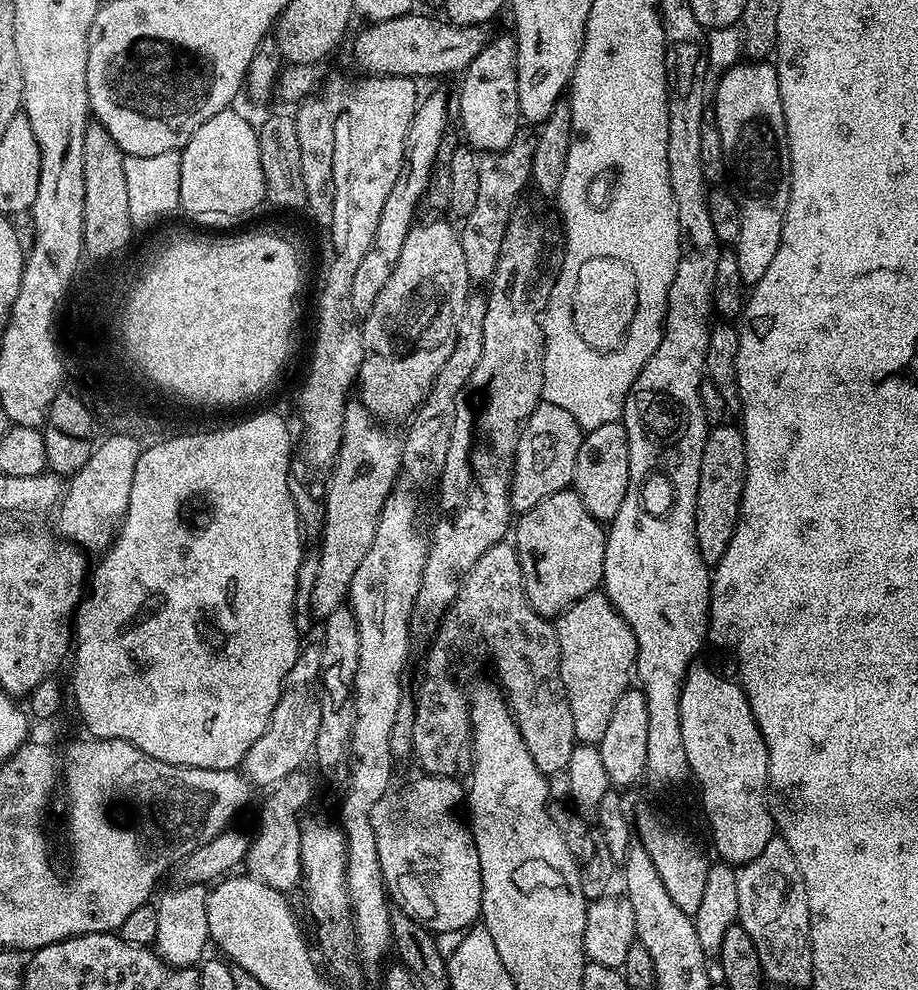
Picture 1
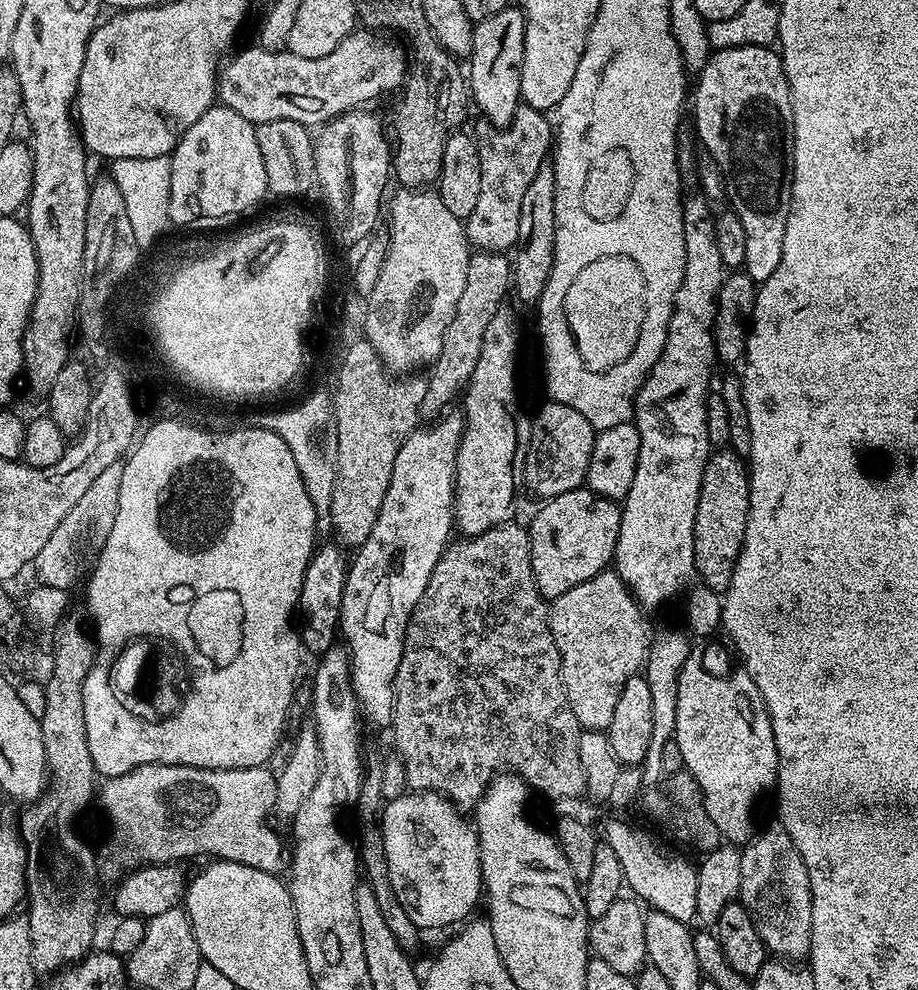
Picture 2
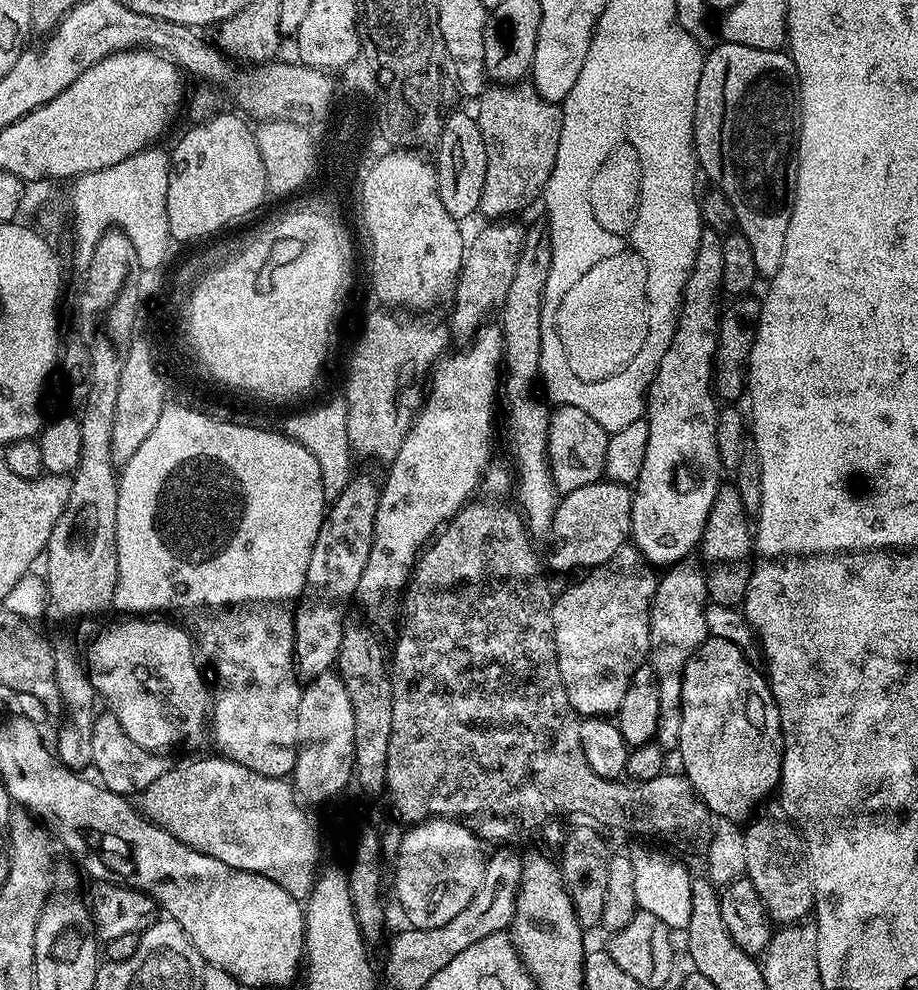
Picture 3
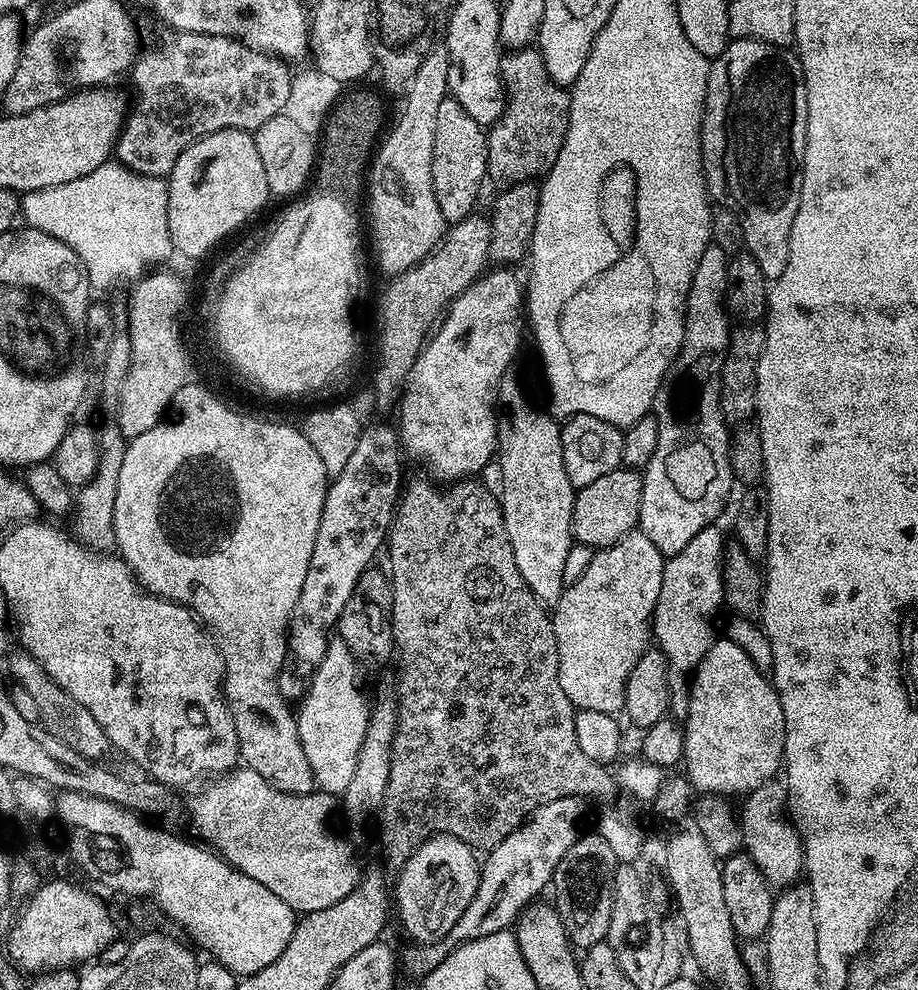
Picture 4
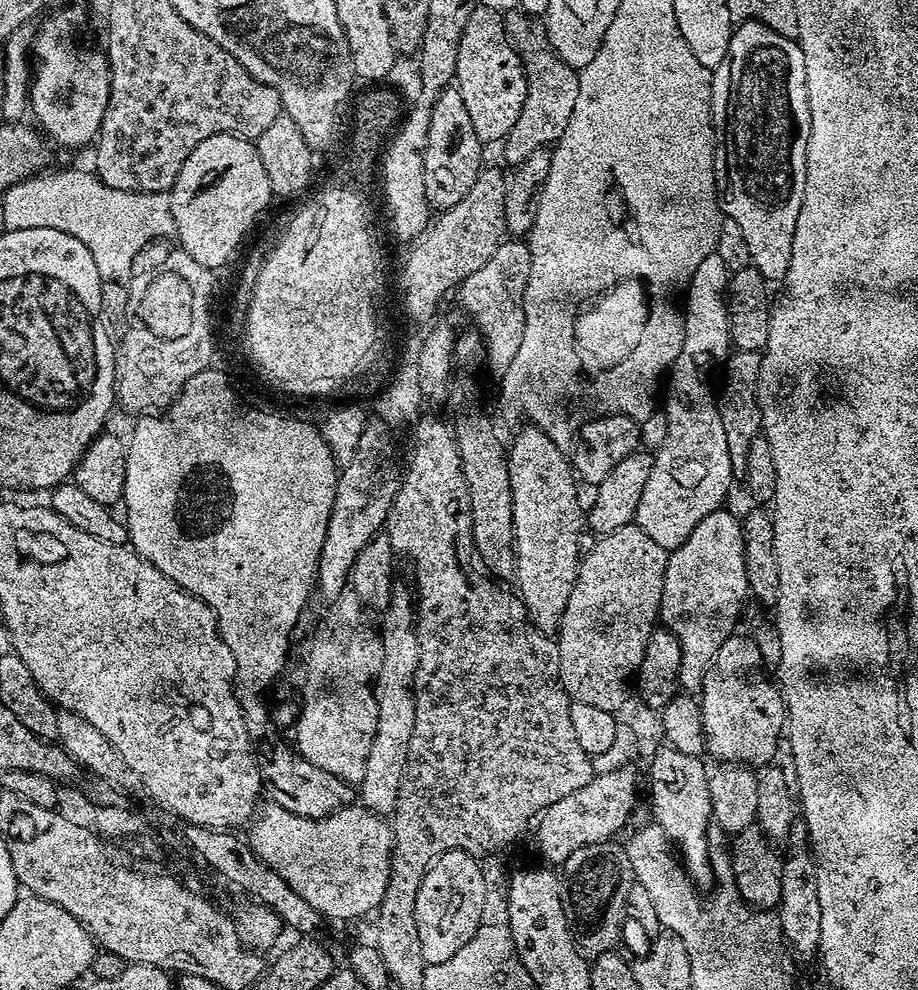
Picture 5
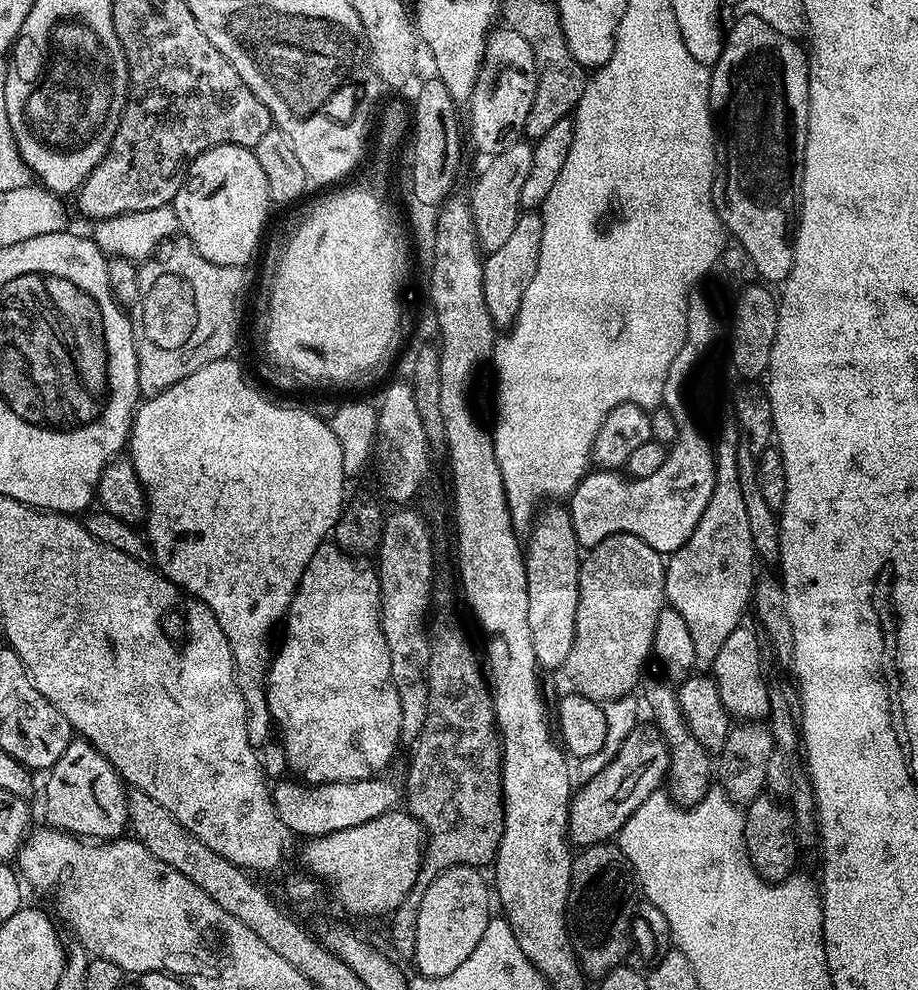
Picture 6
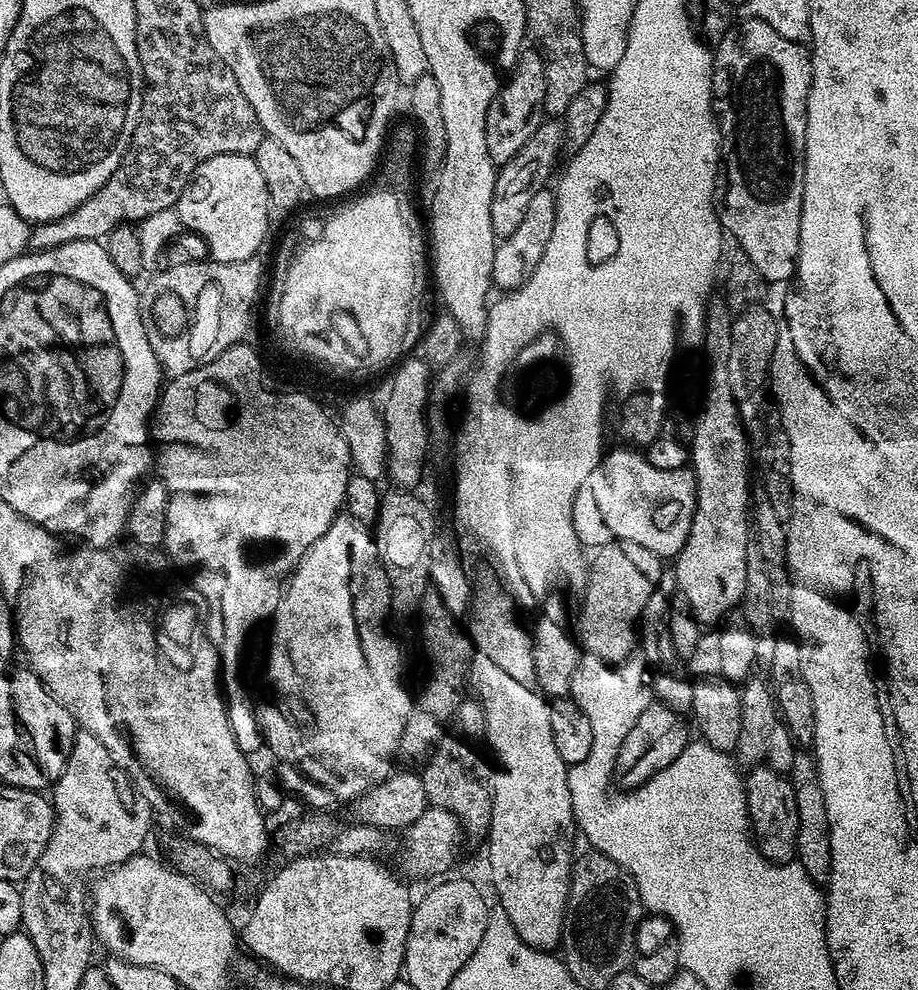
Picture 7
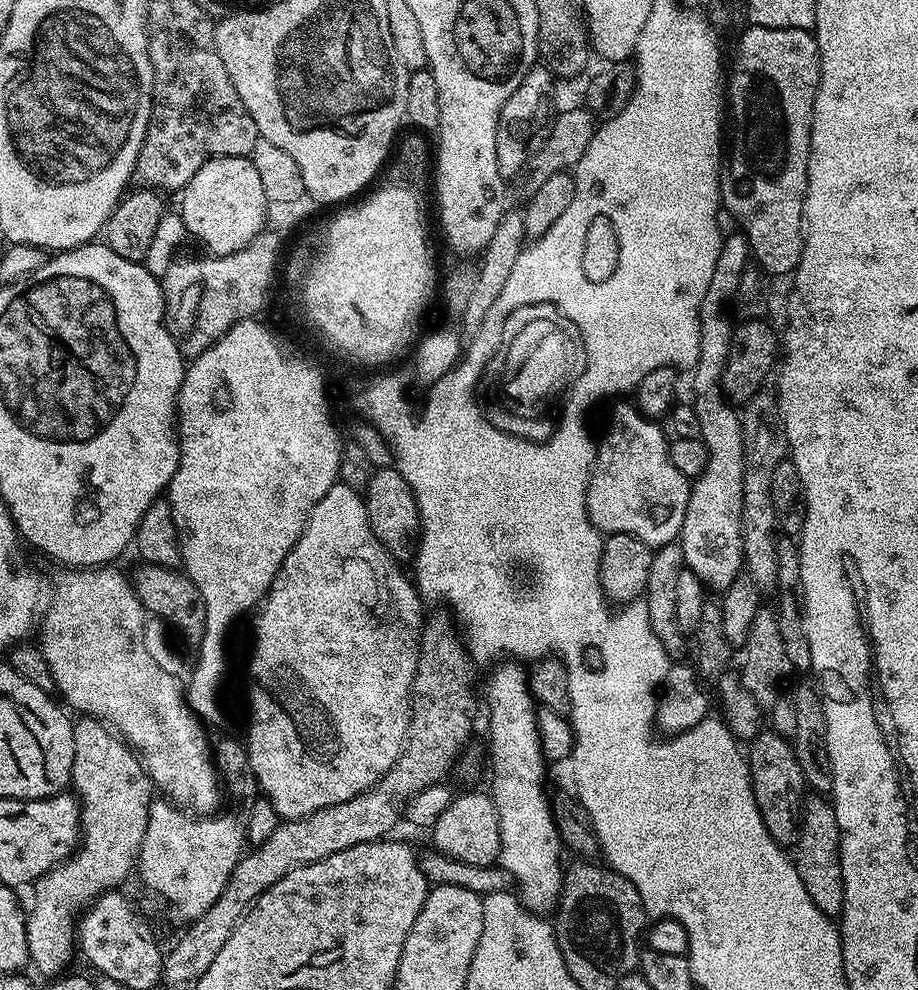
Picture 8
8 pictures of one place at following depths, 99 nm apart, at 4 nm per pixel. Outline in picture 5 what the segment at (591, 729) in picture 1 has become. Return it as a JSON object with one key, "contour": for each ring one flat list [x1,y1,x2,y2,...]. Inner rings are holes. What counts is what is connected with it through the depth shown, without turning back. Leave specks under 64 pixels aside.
{"contour":[[635,522,603,533,597,540,600,541,589,552,587,549,583,553,574,590,570,590,570,602,566,602,566,614,562,614,555,641,560,655,560,685,569,697,575,702,586,702,586,706,598,706,598,710,616,714,628,700,628,688,630,692,630,685,640,671,642,654,646,654,646,638,650,638,660,615,669,549,658,546,658,542]]}

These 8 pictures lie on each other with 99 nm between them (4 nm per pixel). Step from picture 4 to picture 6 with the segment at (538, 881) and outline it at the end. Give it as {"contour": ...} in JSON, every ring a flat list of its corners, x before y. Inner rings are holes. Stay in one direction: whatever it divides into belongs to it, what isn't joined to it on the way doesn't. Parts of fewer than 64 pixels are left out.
{"contour":[[651,723,645,724,636,725,610,763,573,793,568,808,568,834,573,845,585,848,607,843,620,832,630,814,663,785,668,772,669,751,659,730]]}

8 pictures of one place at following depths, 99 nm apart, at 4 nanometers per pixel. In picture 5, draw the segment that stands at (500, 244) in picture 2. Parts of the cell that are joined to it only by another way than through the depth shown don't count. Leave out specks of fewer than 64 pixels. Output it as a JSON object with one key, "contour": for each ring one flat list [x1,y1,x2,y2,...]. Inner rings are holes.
{"contour":[[513,10,503,13,504,29,509,46,518,54,526,74,526,102,522,102,522,114,502,141,504,160,509,166,521,164,534,150,551,149,556,141,566,134,570,114,574,114,574,101,578,98,580,77,577,69,562,62,550,46,548,30,543,19,530,16,527,12]]}

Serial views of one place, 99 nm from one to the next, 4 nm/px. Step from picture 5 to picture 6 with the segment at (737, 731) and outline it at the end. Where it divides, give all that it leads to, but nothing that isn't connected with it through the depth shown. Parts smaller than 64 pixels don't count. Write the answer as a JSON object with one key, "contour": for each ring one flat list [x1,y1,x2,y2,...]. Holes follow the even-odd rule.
{"contour":[[747,626,734,629,730,638,722,642,722,650,718,650,718,658,714,658,710,669,720,695,720,705,729,717,740,722,760,722,769,715,768,684,764,680,763,670,760,669,761,637,757,636]]}

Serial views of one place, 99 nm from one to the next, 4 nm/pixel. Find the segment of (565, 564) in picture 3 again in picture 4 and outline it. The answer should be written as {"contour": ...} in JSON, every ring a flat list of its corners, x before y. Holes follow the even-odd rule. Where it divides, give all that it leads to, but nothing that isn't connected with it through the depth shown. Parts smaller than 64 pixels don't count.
{"contour":[[623,466,602,474,590,486,579,489,574,502,572,534,577,545,585,544,588,550,599,550,618,542,622,534,633,531,640,523,643,475,635,468]]}

